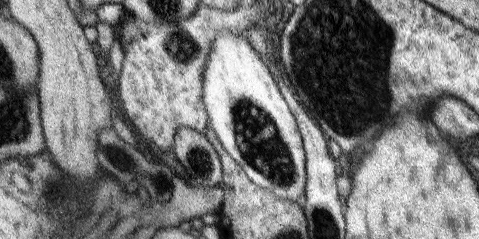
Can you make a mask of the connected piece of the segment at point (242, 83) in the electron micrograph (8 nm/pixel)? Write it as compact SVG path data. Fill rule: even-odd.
M239 31L220 32L212 44L203 73L208 124L252 183L277 197L302 203L307 184L306 152L295 117L270 70Z

